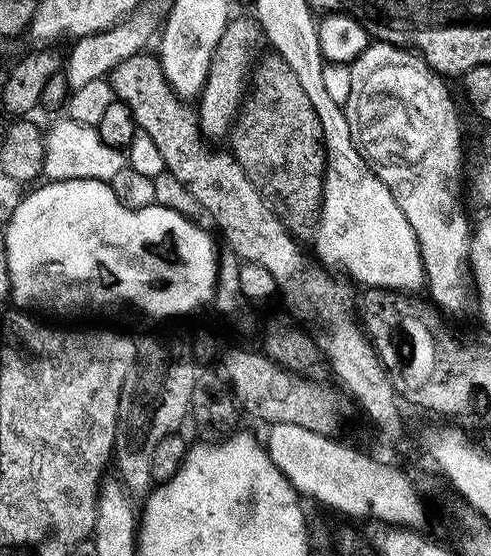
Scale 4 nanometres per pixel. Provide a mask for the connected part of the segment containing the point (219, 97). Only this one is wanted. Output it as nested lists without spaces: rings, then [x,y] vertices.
[[[238,17],[233,18],[224,29],[209,63],[209,73],[204,88],[198,97],[200,105],[196,107],[198,124],[207,140],[222,136],[225,138],[231,132],[232,119],[237,118],[245,100],[244,77],[248,67],[248,53],[250,47],[261,38],[261,35],[261,28],[252,19],[246,21]]]

